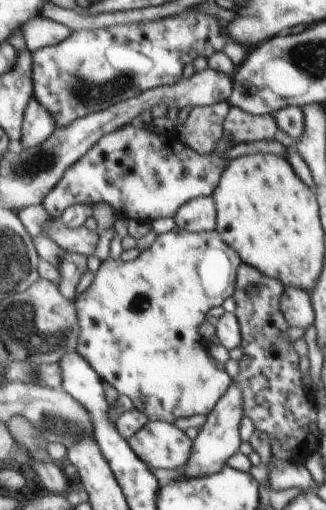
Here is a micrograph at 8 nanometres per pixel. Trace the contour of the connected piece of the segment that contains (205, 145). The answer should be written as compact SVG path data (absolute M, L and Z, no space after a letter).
M227 102L195 107L189 113L187 121L177 127L173 136L201 155L213 153L223 134L223 123L228 112Z

